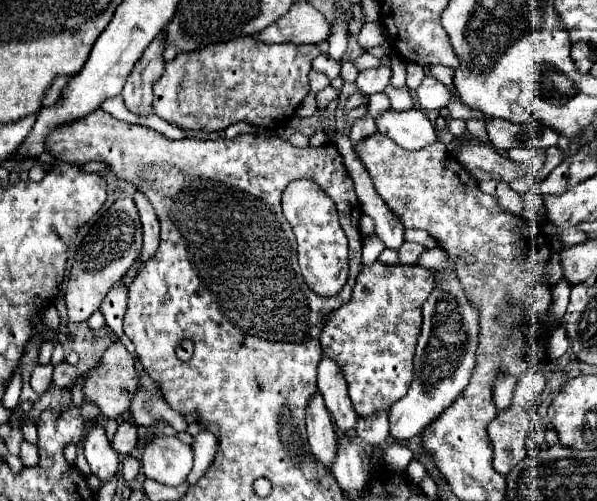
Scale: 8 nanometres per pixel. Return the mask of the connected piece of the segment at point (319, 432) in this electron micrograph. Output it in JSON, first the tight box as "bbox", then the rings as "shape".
{"bbox":[306,391,336,467],"shape":[[[318,391],[312,395],[306,407],[306,431],[308,431],[308,443],[312,447],[312,453],[326,467],[330,467],[336,457],[336,433],[330,413]]]}

